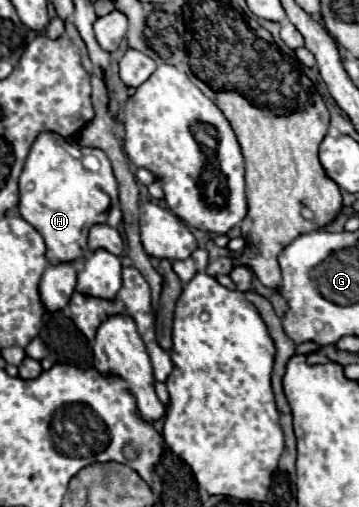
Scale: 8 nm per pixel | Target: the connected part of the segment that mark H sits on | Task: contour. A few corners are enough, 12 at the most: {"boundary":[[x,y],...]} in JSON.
{"boundary":[[34,142],[18,208],[50,264],[88,254],[118,205],[102,150]]}

